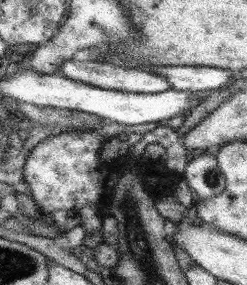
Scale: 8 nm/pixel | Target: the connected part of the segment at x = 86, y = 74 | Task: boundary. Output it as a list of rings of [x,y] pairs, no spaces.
[[[70,59],[62,60],[59,72],[72,81],[85,83],[98,89],[126,91],[128,93],[158,93],[166,91],[168,82],[149,68],[124,67],[110,62]]]

